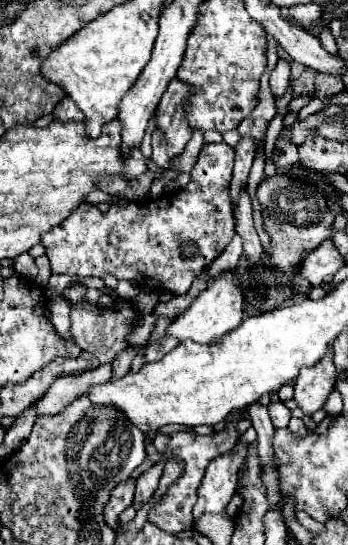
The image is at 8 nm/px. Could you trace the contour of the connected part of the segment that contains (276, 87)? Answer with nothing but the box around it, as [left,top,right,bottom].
[269,58,291,96]

